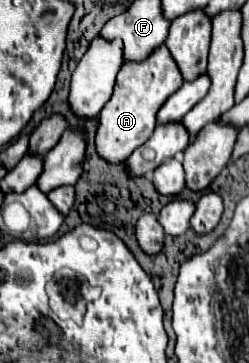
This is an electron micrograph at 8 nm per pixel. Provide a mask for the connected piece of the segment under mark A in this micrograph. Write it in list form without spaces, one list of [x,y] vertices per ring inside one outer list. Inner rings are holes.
[[[158,47],[148,59],[140,63],[124,63],[118,71],[114,93],[98,117],[96,129],[96,153],[110,165],[118,165],[132,155],[142,143],[146,143],[156,127],[156,113],[164,101],[182,85],[180,71],[166,49]]]

